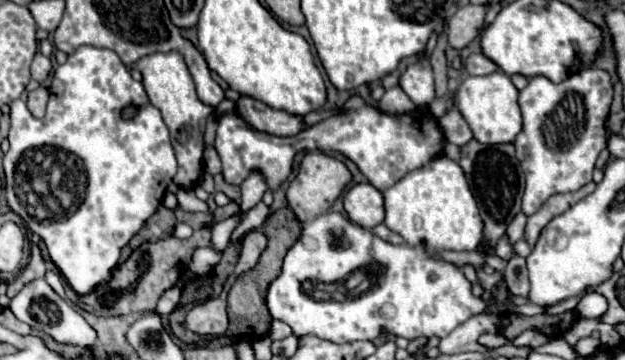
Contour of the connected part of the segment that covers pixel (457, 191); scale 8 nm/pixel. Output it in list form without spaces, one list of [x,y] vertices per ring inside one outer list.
[[[439,156],[427,166],[409,172],[403,180],[383,192],[385,226],[403,236],[411,246],[425,244],[429,250],[475,250],[483,238],[483,220],[461,166]]]

